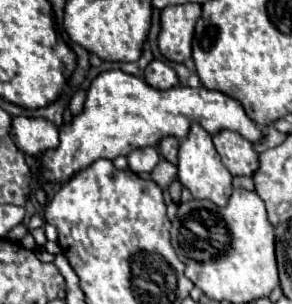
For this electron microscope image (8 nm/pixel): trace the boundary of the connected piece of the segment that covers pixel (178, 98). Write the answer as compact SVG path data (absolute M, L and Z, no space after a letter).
M120 69L104 71L92 81L82 111L58 127L60 145L56 149L46 149L38 157L40 167L34 177L42 183L64 183L92 161L112 161L118 155L128 155L132 149L156 145L166 135L184 139L192 123L200 123L210 135L230 129L248 141L262 139L260 127L248 119L242 105L220 91L208 91L204 87L172 87L158 91L152 89L144 79L128 75Z

